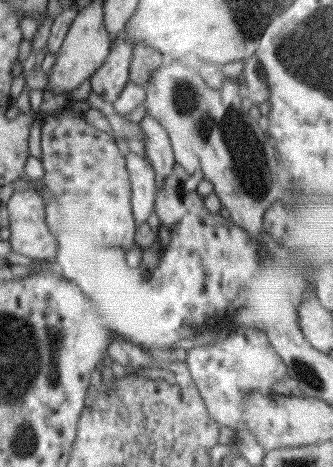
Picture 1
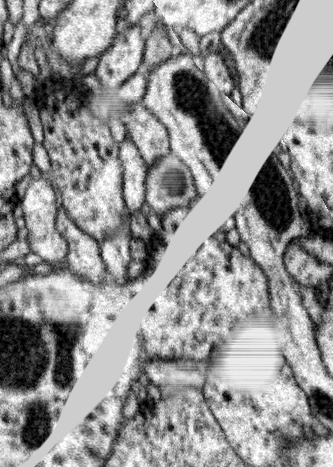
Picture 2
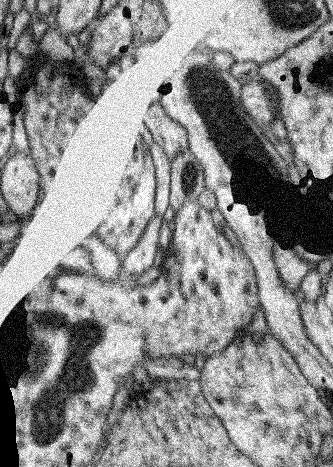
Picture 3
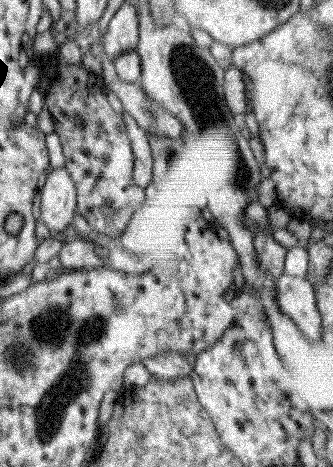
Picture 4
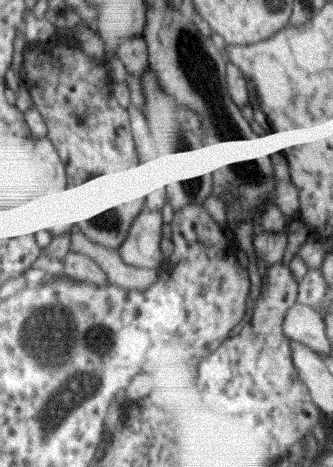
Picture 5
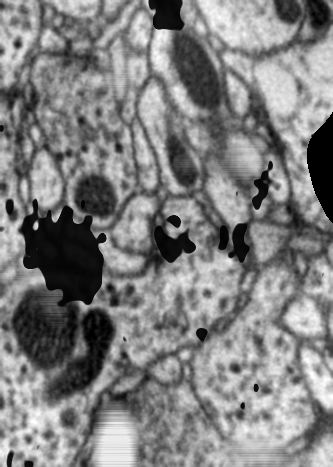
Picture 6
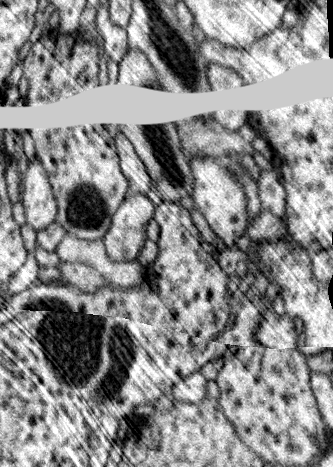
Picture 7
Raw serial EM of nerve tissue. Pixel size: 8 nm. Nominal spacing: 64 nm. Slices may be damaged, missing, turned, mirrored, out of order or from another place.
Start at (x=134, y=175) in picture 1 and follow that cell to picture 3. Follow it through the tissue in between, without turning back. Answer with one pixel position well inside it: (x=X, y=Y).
(x=163, y=170)

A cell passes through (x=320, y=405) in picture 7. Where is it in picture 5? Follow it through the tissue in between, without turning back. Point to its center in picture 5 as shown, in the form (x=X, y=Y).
(x=321, y=384)

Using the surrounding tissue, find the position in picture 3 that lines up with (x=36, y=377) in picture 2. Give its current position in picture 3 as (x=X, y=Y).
(x=40, y=374)

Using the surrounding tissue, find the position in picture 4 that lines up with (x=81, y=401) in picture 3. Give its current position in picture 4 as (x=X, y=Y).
(x=73, y=401)

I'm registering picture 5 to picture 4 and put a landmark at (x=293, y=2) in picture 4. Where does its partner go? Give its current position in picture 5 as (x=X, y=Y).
(x=285, y=5)

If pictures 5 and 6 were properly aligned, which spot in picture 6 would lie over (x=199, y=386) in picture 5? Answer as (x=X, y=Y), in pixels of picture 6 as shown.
(x=188, y=380)

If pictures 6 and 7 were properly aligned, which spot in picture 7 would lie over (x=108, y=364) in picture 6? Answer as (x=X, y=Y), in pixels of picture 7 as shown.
(x=124, y=383)

